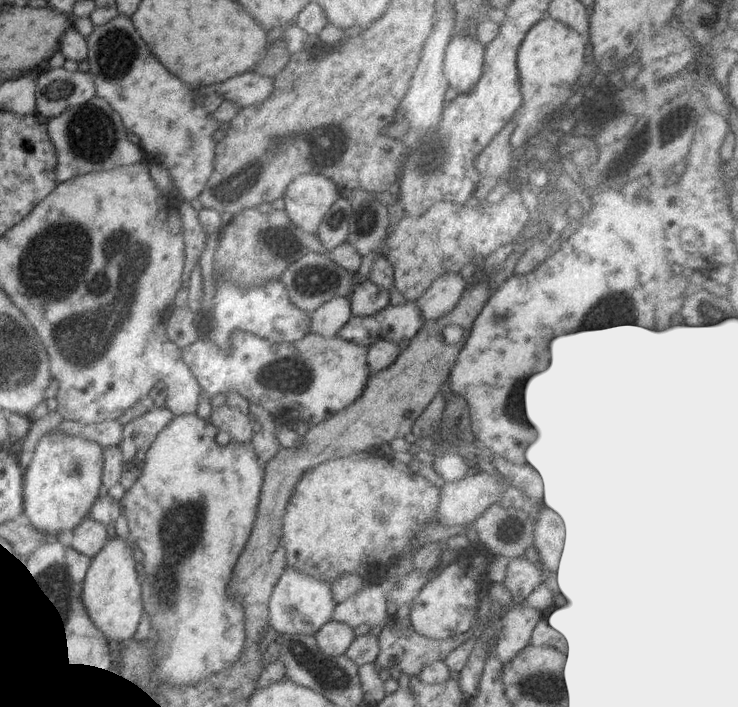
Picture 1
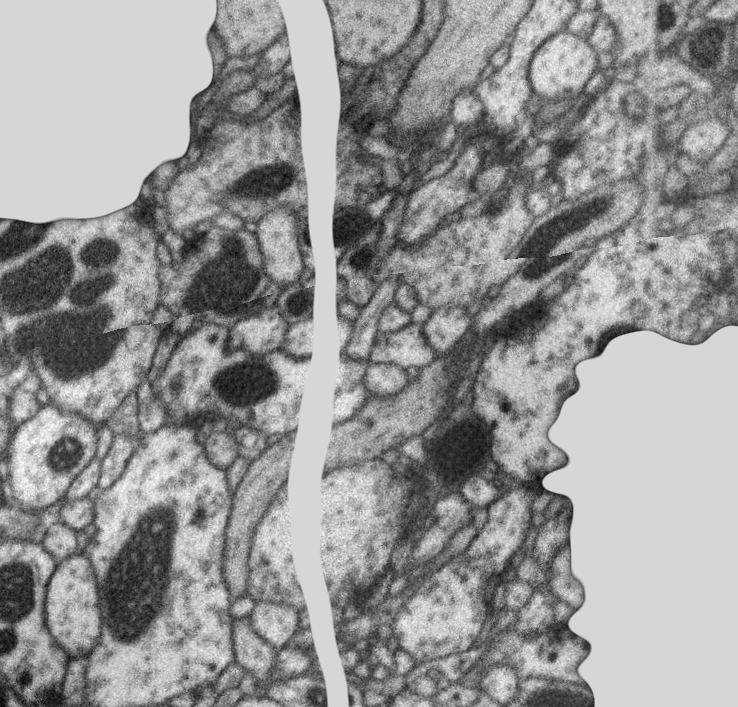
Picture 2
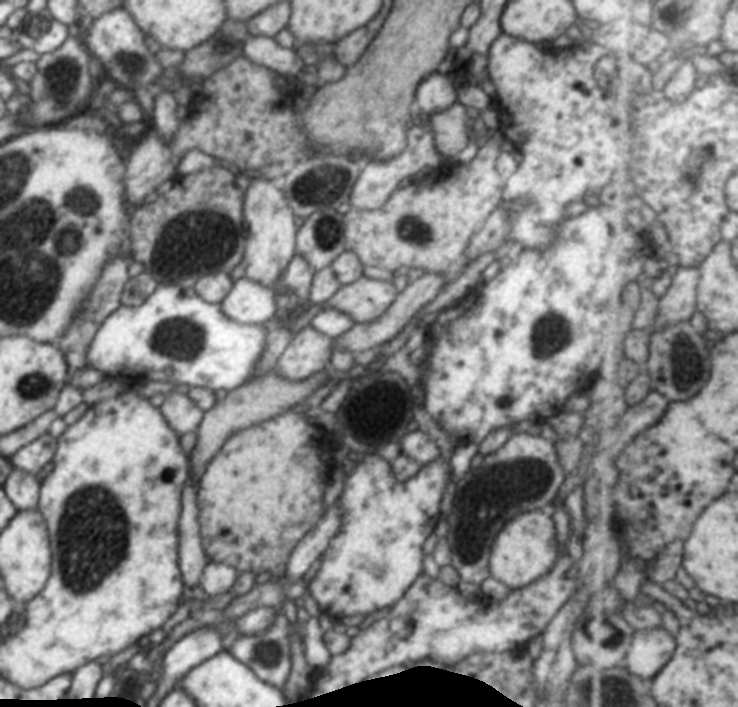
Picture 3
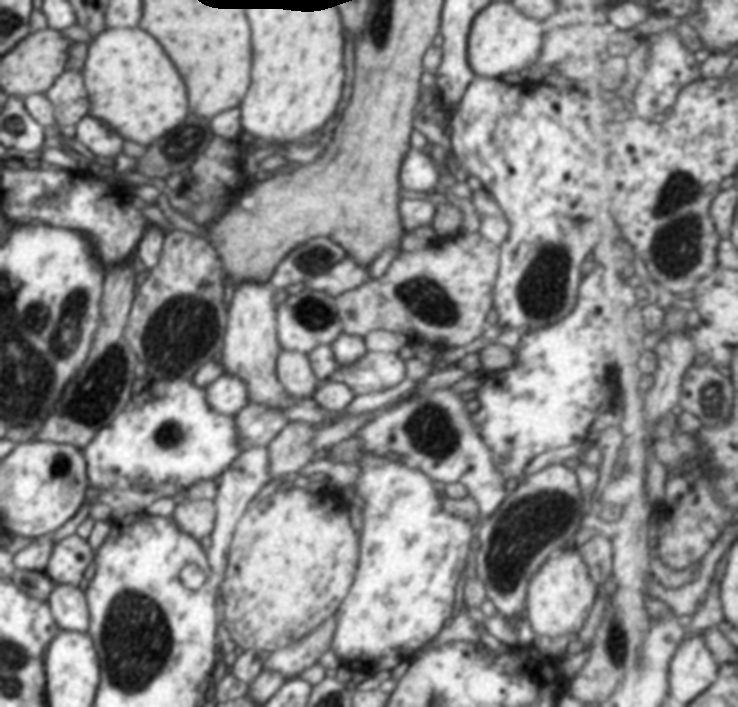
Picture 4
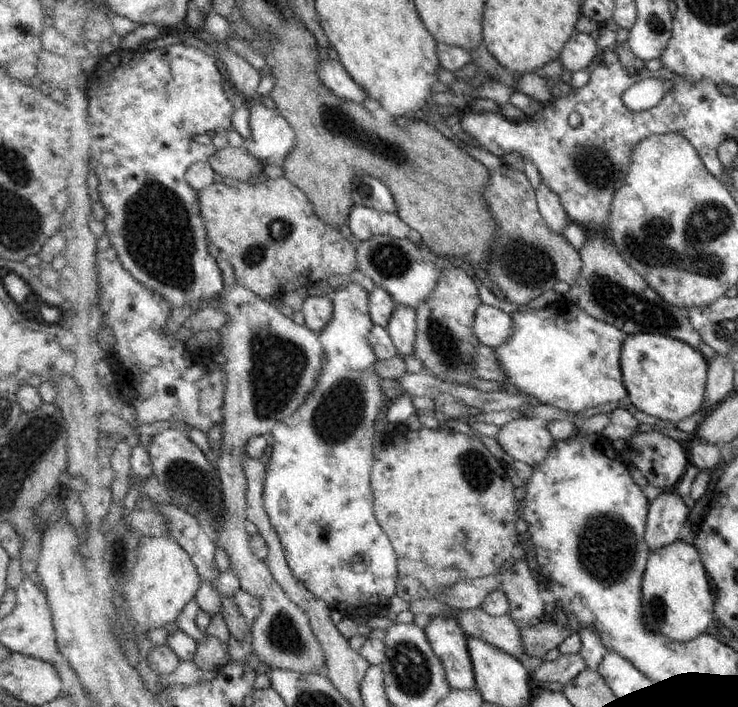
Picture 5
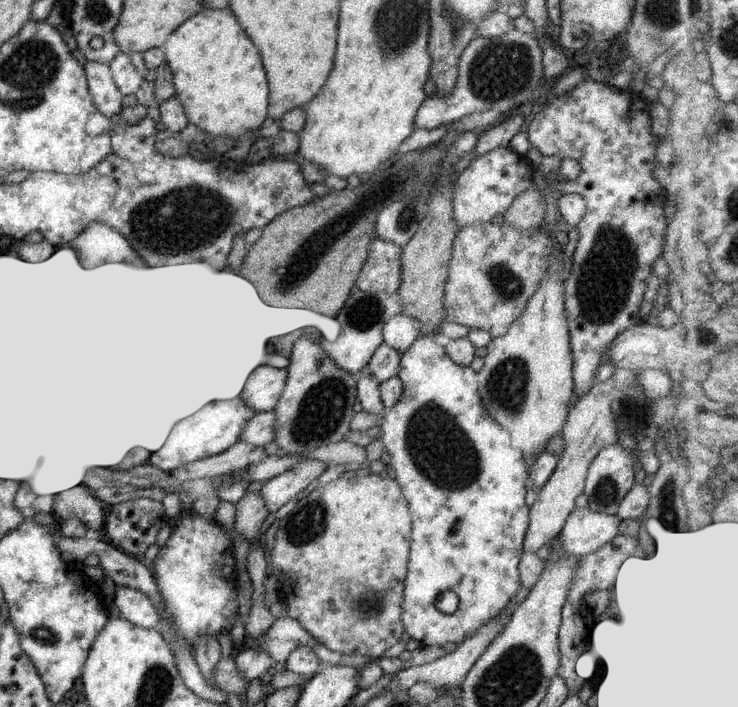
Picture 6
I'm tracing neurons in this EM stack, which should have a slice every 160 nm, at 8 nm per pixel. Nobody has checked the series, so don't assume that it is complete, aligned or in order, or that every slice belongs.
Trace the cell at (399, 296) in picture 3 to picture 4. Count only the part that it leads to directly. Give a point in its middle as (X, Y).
(251, 346)

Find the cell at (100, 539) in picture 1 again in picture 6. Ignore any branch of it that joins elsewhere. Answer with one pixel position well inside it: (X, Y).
(136, 608)

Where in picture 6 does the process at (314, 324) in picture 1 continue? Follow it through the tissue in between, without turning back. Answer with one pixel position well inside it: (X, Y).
(260, 388)

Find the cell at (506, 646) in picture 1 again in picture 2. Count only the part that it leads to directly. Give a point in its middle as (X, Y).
(501, 683)

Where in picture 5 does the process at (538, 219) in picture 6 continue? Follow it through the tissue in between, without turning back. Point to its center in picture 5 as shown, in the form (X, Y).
(235, 162)

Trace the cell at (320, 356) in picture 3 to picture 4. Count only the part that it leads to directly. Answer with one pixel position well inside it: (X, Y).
(290, 450)

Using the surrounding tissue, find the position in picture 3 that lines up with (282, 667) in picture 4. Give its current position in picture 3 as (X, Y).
(245, 595)

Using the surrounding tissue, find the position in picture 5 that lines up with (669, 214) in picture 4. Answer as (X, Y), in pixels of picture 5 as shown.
(9, 184)

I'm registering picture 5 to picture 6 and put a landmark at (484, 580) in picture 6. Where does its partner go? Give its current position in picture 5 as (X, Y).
(309, 544)

